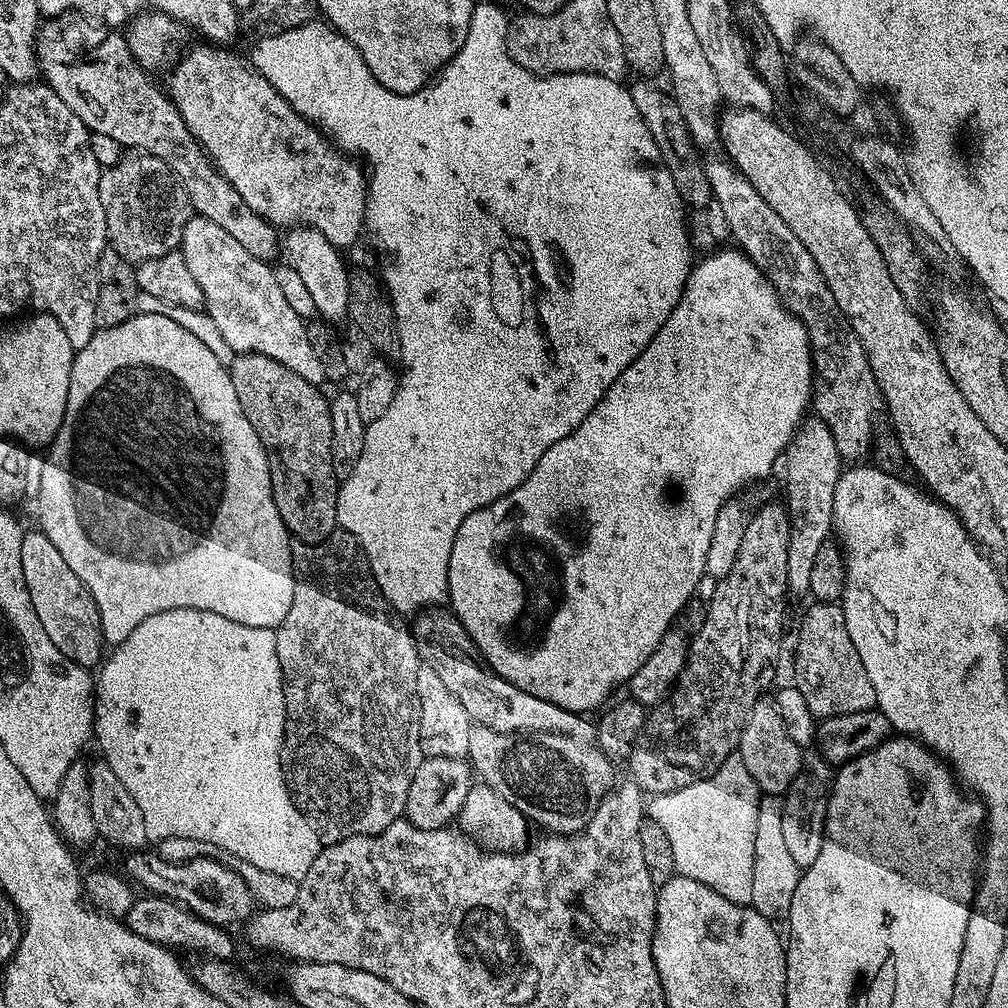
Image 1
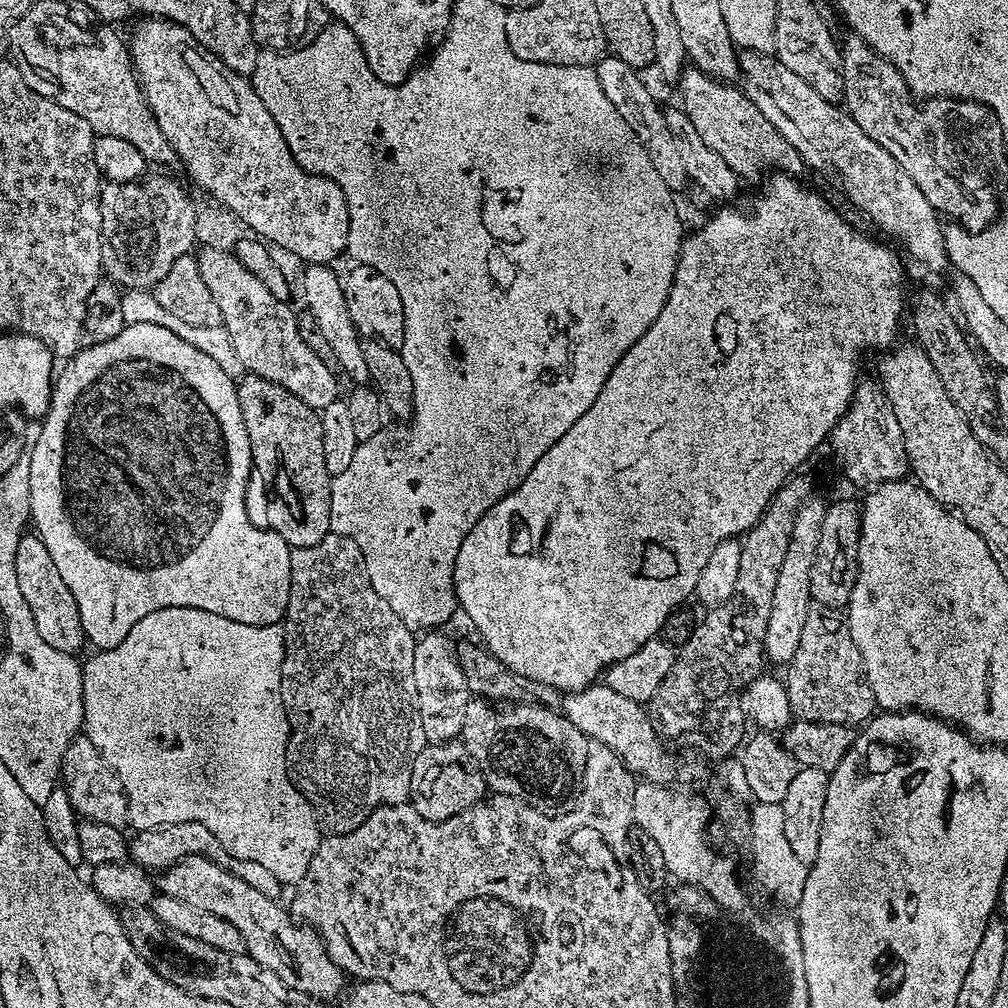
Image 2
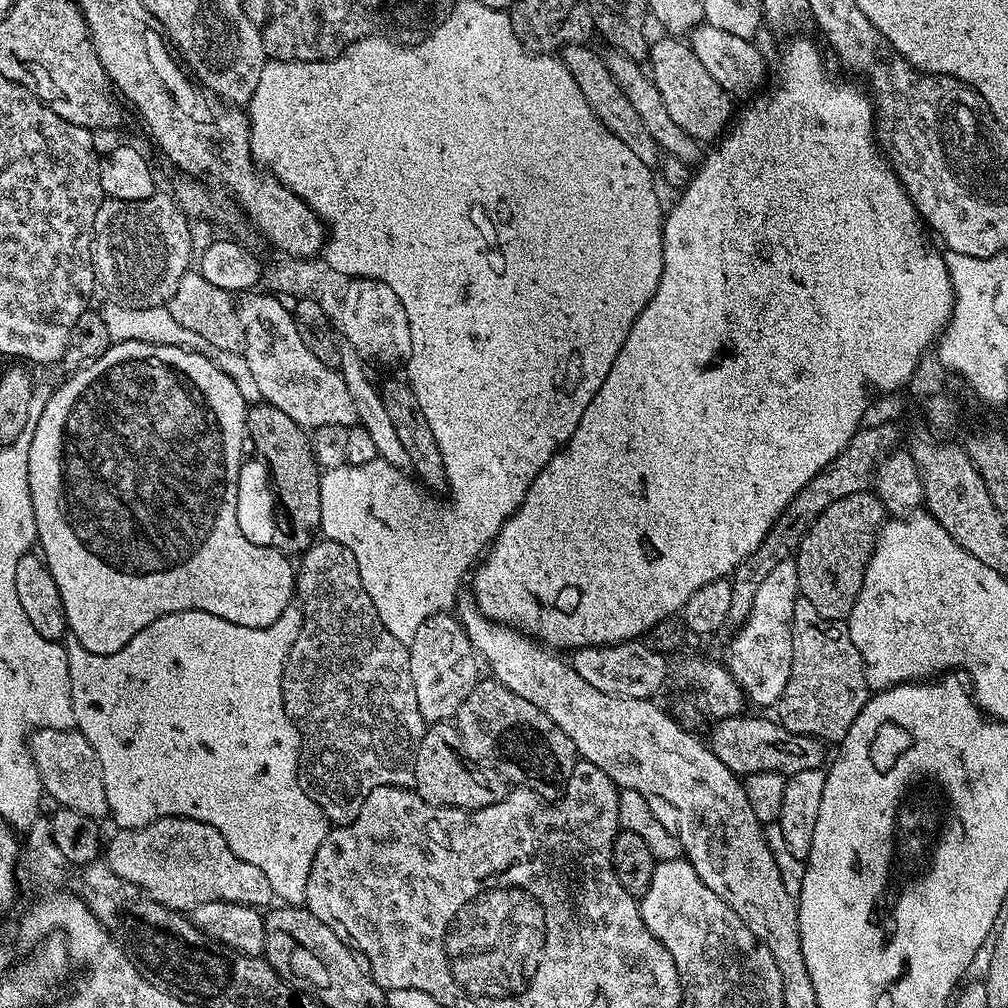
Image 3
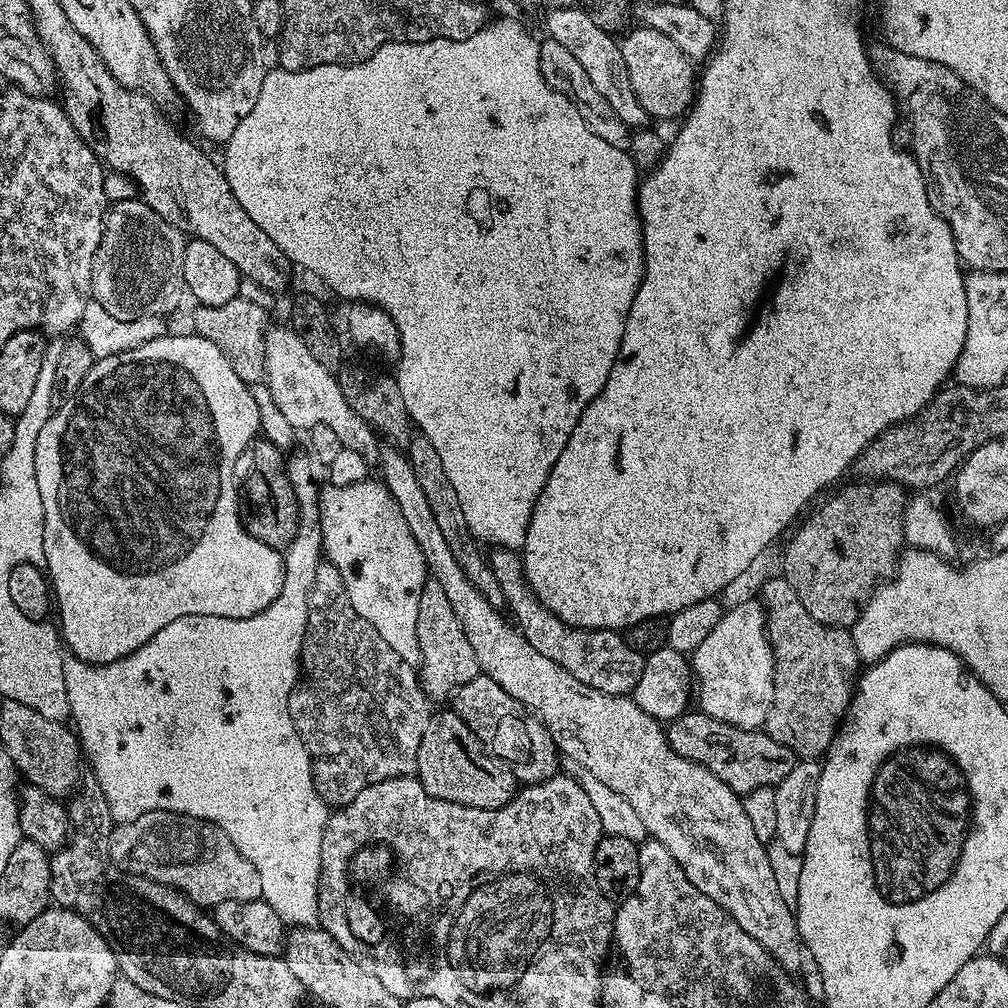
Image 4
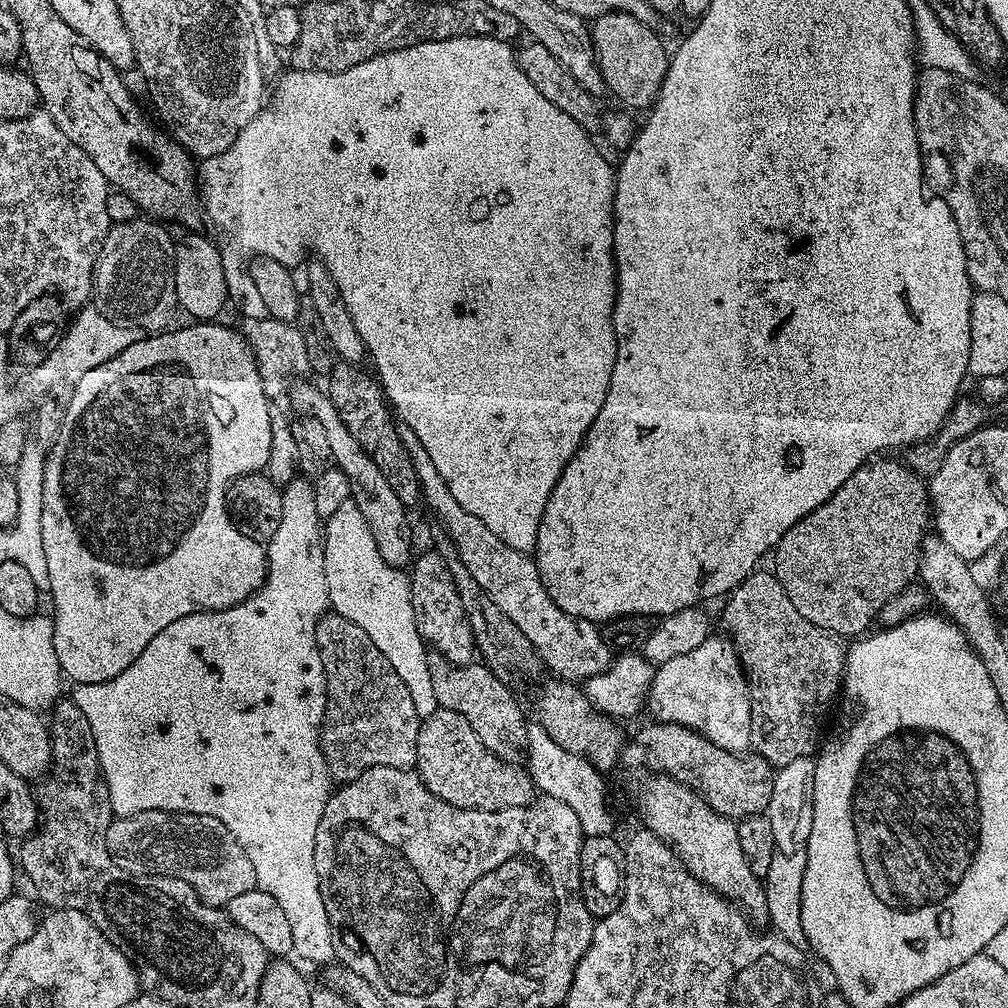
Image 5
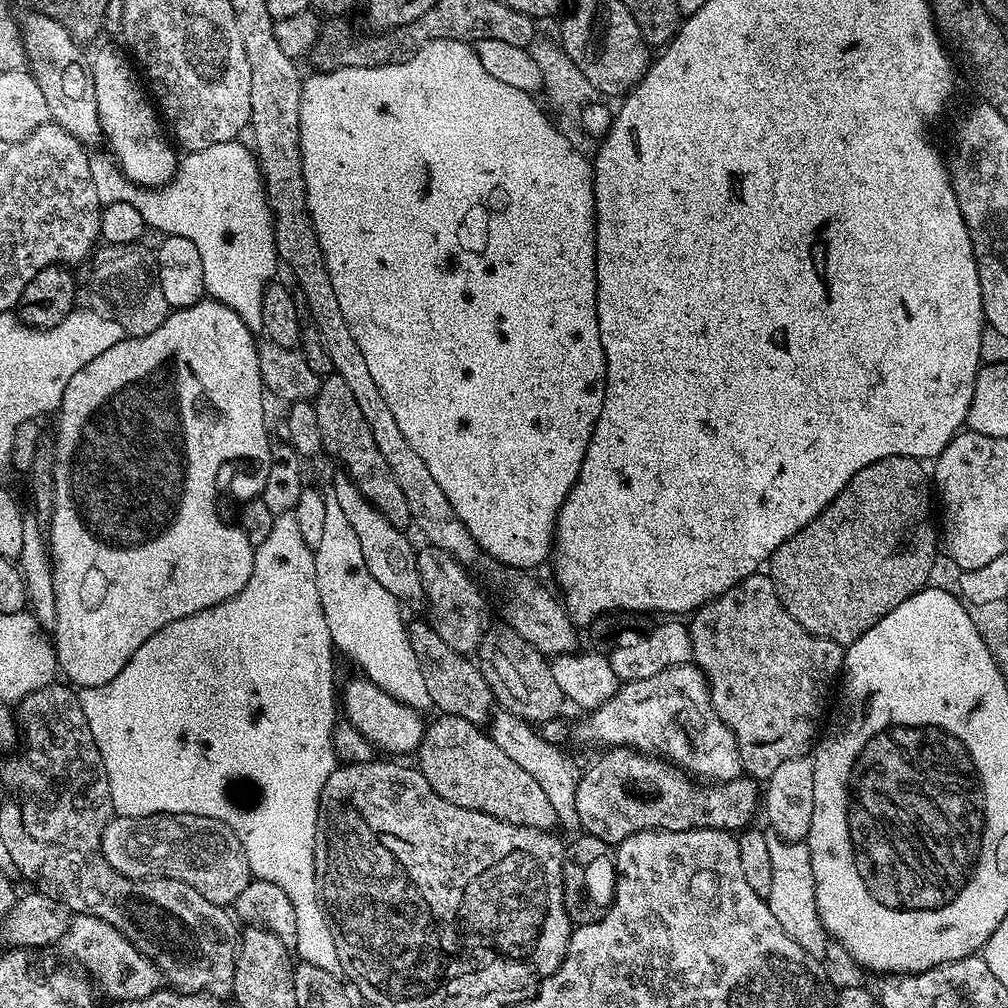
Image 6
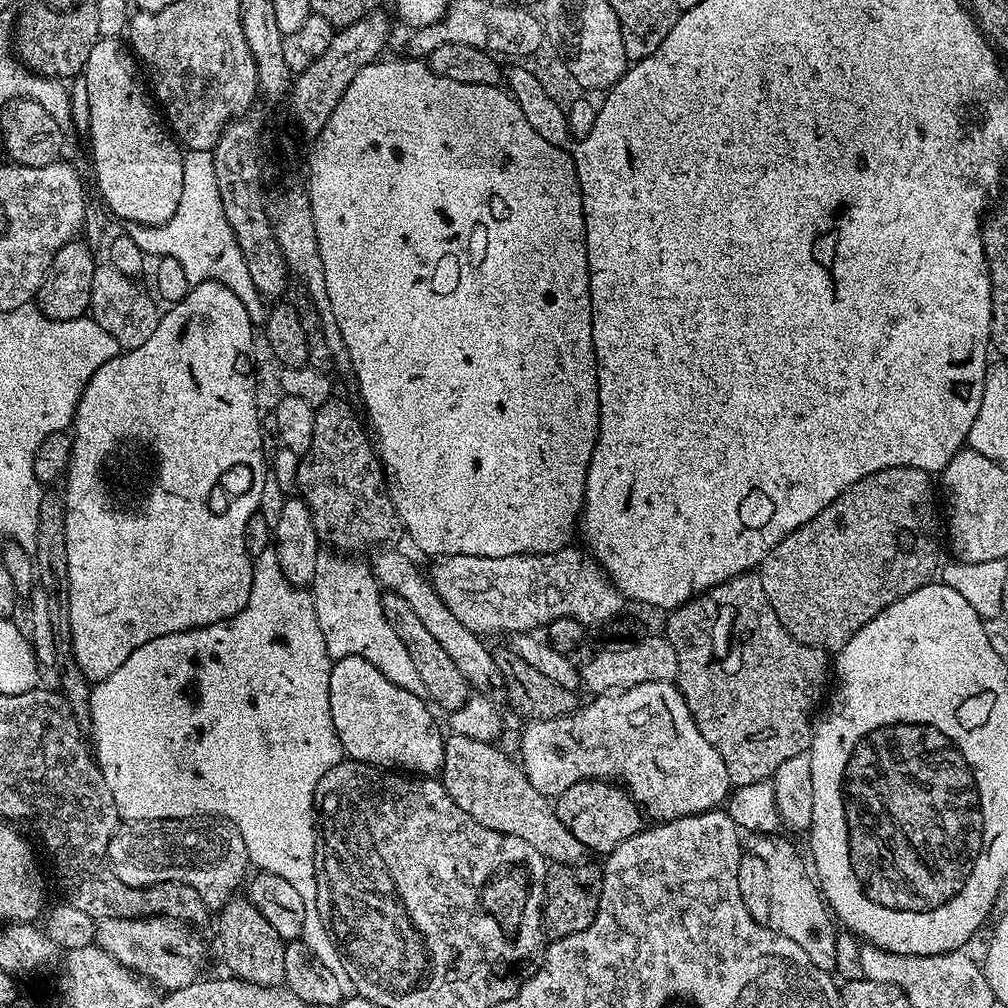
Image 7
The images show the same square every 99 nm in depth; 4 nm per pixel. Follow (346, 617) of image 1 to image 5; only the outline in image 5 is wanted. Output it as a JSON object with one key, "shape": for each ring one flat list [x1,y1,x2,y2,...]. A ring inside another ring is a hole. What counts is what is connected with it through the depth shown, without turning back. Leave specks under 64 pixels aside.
{"shape":[[335,614,321,616,316,641,328,691,320,726,320,749,329,777,341,785,349,784,374,766,415,769,422,717,414,710,410,690,394,674,378,646,354,622]]}

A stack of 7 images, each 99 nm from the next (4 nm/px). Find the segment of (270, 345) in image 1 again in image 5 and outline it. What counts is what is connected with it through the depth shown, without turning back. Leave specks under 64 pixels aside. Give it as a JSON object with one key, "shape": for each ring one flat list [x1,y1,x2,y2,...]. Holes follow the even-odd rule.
{"shape":[[296,382,291,385,292,404,300,411,299,415,322,422,322,430,326,430,326,439,330,445,331,463,339,468,349,479,351,503,358,506,362,518,366,518,370,534,378,546,378,554,388,564,404,566,413,559,412,528,408,525,408,512,391,484,389,473,380,469,379,463,358,442,358,438,344,425,338,410,334,410,334,402,328,397,323,387,315,388,308,382]]}

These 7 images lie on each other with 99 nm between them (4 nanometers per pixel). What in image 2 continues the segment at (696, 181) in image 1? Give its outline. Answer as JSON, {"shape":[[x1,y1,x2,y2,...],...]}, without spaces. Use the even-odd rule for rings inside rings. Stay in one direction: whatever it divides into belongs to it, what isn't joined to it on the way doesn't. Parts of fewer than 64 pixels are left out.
{"shape":[[611,54,600,59,594,67,598,82,602,84,603,93,606,94,606,98,610,98,614,110,618,110,618,114,622,114,626,126,630,126,630,130,634,130,634,134,638,138,638,142,642,142,646,154,650,154,650,162,654,162,654,170,658,170,662,182,666,182,666,186,672,193,683,193,689,183,688,175,682,166,678,150,674,147,670,126,666,126,664,108,656,101,655,94,644,85,644,80,640,77,643,75,626,62,622,62,622,58]]}

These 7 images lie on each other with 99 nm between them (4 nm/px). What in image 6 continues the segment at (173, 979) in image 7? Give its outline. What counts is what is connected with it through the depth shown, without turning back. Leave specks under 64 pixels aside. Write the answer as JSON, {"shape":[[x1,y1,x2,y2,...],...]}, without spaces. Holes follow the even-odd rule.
{"shape":[[83,914,73,915,66,934,62,934,62,938,58,942,58,949,59,948,61,954,68,959,65,961,75,962,79,965,94,981,95,987,99,989,103,995,104,992,108,995,107,999,109,1001,137,1000,138,998,146,998,150,994,161,991,162,977,160,971,156,968,156,963,150,958,143,956,125,936,118,930,114,930,114,926,110,926,110,922,102,922,102,918,94,918,93,916]]}

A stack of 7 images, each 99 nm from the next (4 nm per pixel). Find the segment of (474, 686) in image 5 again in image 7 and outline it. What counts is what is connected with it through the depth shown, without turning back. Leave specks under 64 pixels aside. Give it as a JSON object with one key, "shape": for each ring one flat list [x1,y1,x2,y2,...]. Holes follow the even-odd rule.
{"shape":[[384,592,382,596,382,610,386,622,394,626,394,634,402,638,402,646,406,646,406,654,410,654,410,662,414,662,414,670,418,670,418,678,422,678,422,683,426,685,426,697,437,709,445,708,445,713,451,714,456,708,460,708,467,702,470,695,470,685,462,678,458,666,454,666,454,661,450,659,450,654,438,646,434,634,418,622,418,614,410,610,410,605,403,598,398,598,398,594]]}

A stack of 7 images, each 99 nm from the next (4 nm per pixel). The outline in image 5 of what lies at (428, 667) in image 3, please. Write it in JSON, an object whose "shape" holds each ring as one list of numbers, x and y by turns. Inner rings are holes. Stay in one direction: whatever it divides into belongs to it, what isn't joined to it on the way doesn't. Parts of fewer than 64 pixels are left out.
{"shape":[[435,550,427,551,421,556,419,553,410,564,414,622,424,643,445,656,450,663,457,666,473,663,477,655,476,639,472,637,466,610,462,610,462,598,458,598,454,578,444,559]]}

